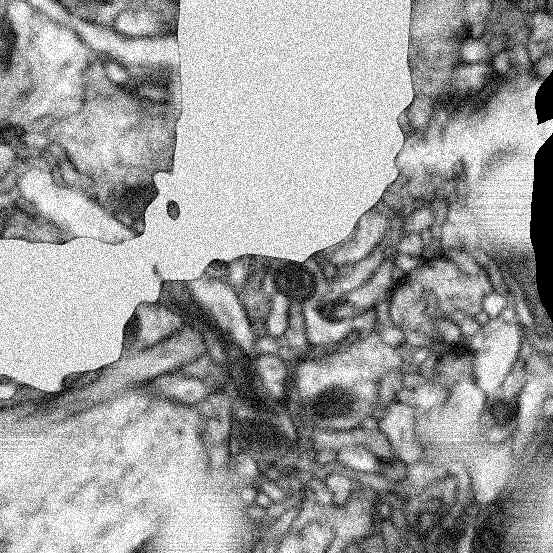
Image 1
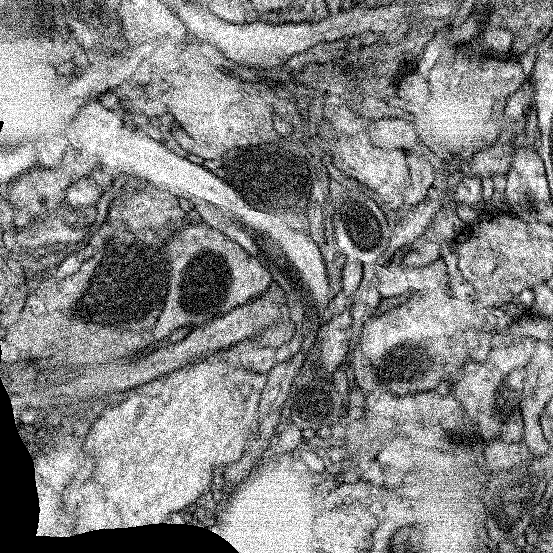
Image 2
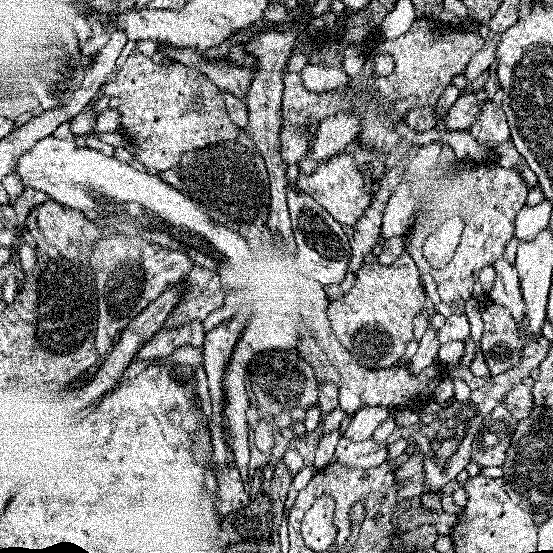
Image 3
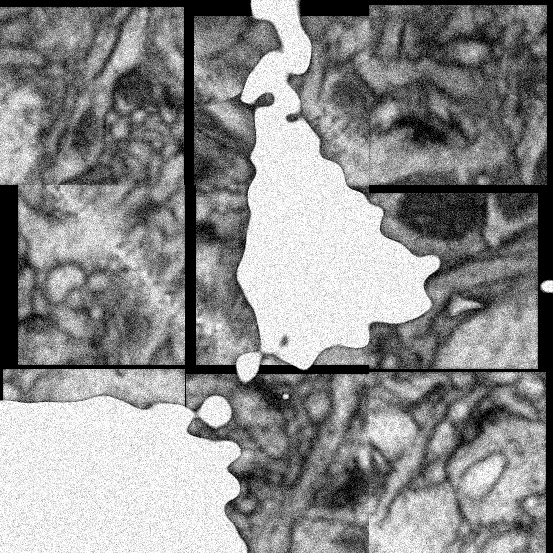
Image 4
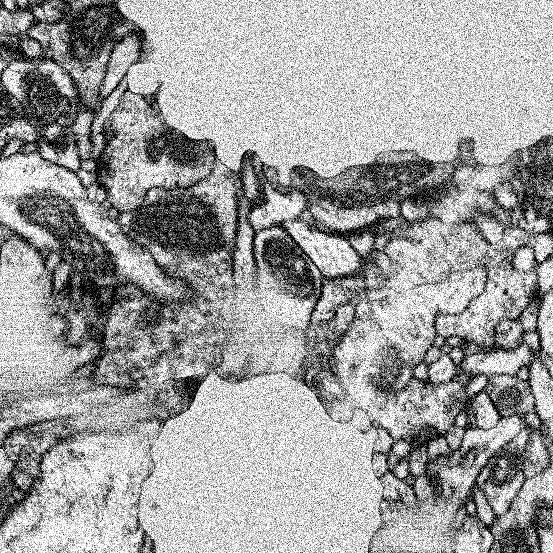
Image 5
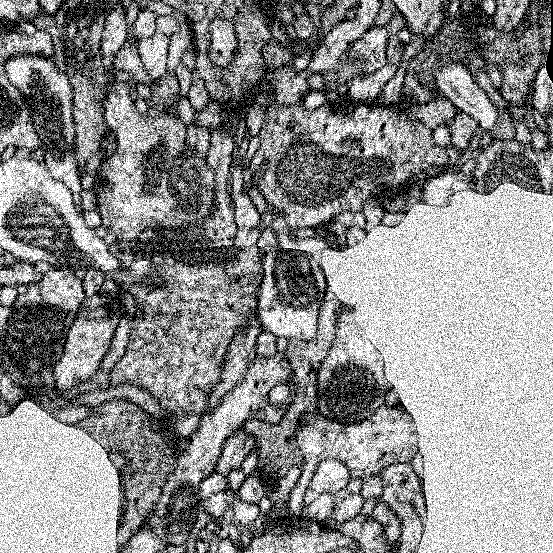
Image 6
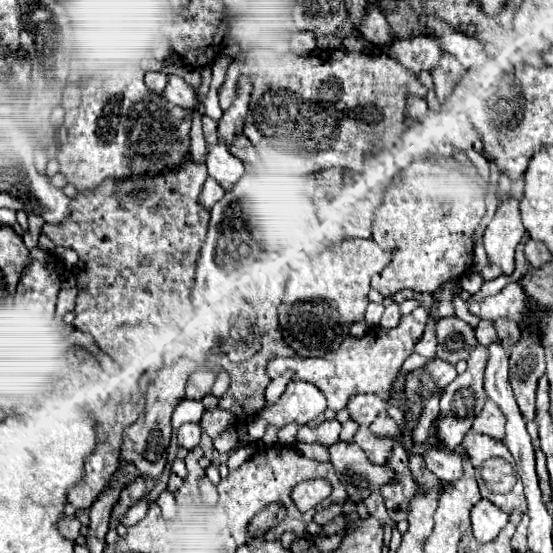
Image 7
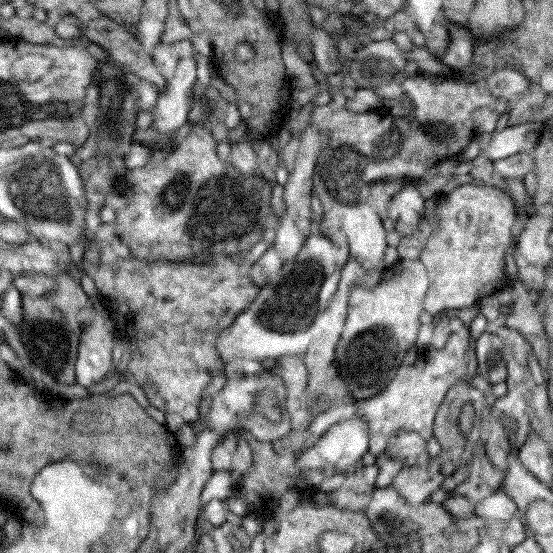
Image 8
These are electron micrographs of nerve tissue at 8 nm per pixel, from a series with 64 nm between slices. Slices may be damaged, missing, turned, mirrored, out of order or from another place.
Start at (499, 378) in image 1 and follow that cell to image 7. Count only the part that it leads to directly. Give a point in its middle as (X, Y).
(504, 232)

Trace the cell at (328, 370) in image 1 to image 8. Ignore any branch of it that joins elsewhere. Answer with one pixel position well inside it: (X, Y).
(381, 331)

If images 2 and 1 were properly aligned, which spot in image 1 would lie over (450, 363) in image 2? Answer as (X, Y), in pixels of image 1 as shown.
(378, 403)

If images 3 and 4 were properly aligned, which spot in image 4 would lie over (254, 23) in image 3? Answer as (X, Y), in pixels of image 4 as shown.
(256, 473)

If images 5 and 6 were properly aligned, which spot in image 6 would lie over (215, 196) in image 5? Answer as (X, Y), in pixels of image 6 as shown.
(213, 221)

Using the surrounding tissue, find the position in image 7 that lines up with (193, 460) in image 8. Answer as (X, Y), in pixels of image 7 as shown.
(165, 389)

